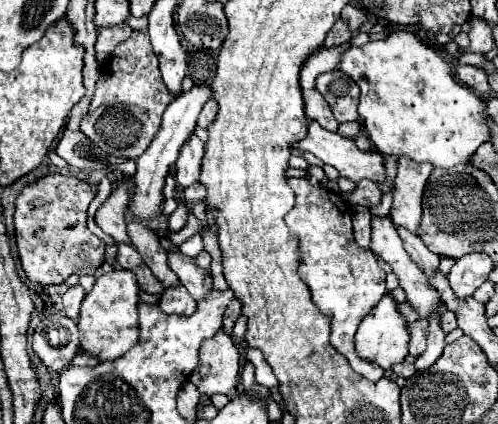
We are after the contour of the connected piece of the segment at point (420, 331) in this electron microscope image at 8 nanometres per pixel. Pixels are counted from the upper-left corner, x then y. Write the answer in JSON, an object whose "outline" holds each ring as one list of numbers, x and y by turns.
{"outline":[[418,319,414,323,408,325,408,333,410,333,410,355,418,357,424,353,426,349,426,337,428,337,428,321,426,319]]}

